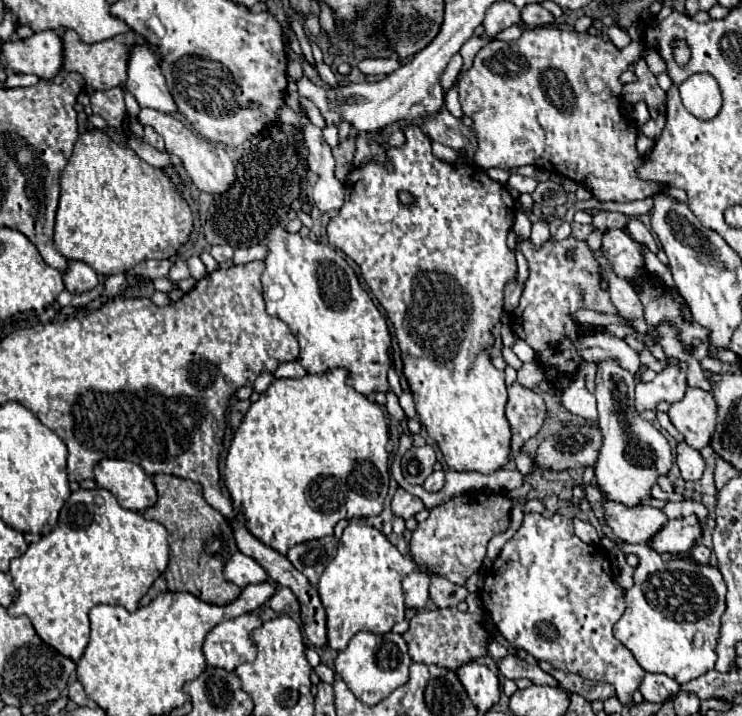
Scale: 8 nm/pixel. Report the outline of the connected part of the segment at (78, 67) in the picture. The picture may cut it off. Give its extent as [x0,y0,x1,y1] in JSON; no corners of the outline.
[64,29,146,91]

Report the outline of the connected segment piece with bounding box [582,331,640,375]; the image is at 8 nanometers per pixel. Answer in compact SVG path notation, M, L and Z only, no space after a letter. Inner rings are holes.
M592 333L584 339L582 343L582 355L586 359L594 361L604 361L604 359L614 359L620 363L622 369L630 371L632 375L640 373L640 357L638 353L624 343L624 339L618 339L610 333Z

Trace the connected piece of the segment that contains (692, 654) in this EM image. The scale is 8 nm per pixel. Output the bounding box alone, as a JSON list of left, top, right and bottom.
[614,545,726,685]

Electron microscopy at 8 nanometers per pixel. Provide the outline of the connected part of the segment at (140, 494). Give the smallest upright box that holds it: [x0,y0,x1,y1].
[94,459,156,513]

